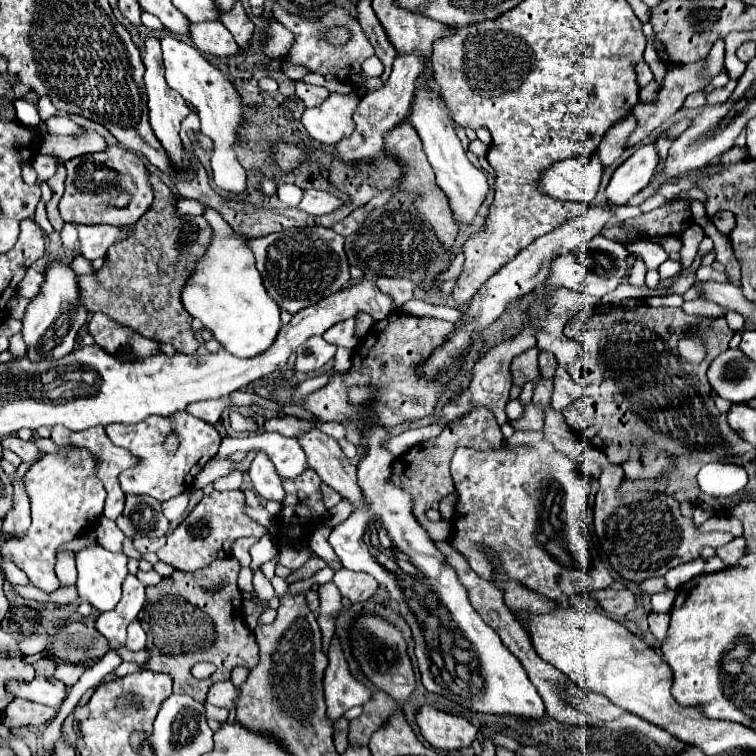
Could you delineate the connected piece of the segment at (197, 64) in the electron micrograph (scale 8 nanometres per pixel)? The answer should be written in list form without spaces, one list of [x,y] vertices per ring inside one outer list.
[[[168,34],[162,38],[162,52],[164,52],[164,68],[166,68],[166,82],[176,92],[180,92],[182,98],[186,98],[188,104],[192,104],[198,110],[200,116],[200,132],[210,136],[214,140],[214,152],[212,152],[212,172],[214,172],[214,184],[228,192],[228,194],[242,194],[246,190],[246,170],[236,158],[234,142],[236,142],[236,128],[242,120],[244,106],[242,96],[234,88],[228,74],[216,66],[212,66],[200,50],[190,46],[188,42],[182,42],[174,34]]]

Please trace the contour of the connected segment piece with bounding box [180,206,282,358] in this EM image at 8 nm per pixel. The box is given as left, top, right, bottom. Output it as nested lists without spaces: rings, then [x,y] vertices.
[[[206,206],[204,218],[212,226],[212,242],[204,256],[196,260],[194,272],[190,274],[180,294],[184,310],[202,322],[230,354],[238,358],[252,358],[268,350],[280,330],[280,308],[268,296],[262,286],[262,276],[254,266],[254,254],[248,238],[234,232],[232,226],[214,210]]]

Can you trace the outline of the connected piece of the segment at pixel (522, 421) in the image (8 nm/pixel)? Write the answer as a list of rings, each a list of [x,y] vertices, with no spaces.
[[[528,404],[528,406],[524,408],[524,414],[522,414],[518,420],[512,420],[510,426],[512,426],[514,430],[538,432],[538,430],[542,430],[542,426],[544,426],[544,414],[542,414],[542,410],[536,408],[534,404]]]

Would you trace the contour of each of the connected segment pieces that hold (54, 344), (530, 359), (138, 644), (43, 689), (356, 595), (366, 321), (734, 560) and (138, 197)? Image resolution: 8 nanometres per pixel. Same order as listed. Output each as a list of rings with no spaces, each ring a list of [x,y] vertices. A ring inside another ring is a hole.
[[[68,264],[52,266],[46,272],[40,294],[30,302],[30,306],[26,308],[26,316],[22,320],[22,338],[26,342],[26,358],[32,358],[32,362],[38,362],[44,358],[58,360],[66,356],[74,348],[76,334],[86,320],[88,320],[88,312],[82,306],[78,306],[76,274],[70,270]]]
[[[530,348],[510,362],[510,376],[514,386],[524,386],[526,382],[538,378],[538,374],[538,348]]]
[[[132,620],[130,626],[128,626],[128,642],[126,642],[126,648],[136,652],[136,650],[144,650],[144,646],[146,646],[146,634],[144,634],[140,622],[138,620]]]
[[[36,676],[34,680],[28,680],[28,682],[12,680],[6,686],[14,698],[24,698],[28,702],[38,702],[44,706],[58,708],[62,704],[62,700],[66,698],[66,686],[56,678]]]
[[[346,568],[334,572],[334,584],[338,586],[342,598],[348,598],[352,604],[366,602],[378,588],[378,582],[366,572],[352,572]]]
[[[356,314],[356,336],[364,336],[372,324],[374,320],[370,314]]]
[[[734,538],[734,540],[728,542],[726,546],[718,548],[716,554],[718,554],[728,566],[734,566],[734,564],[738,564],[738,560],[746,554],[746,542],[744,542],[744,538]]]
[[[108,146],[104,152],[98,154],[86,154],[76,156],[68,160],[66,164],[66,190],[60,198],[58,210],[64,222],[76,222],[76,224],[134,224],[152,204],[154,190],[150,186],[150,172],[144,166],[138,156],[132,152],[120,148],[120,146]],[[120,194],[132,194],[132,202],[124,208],[108,206],[108,202]]]

